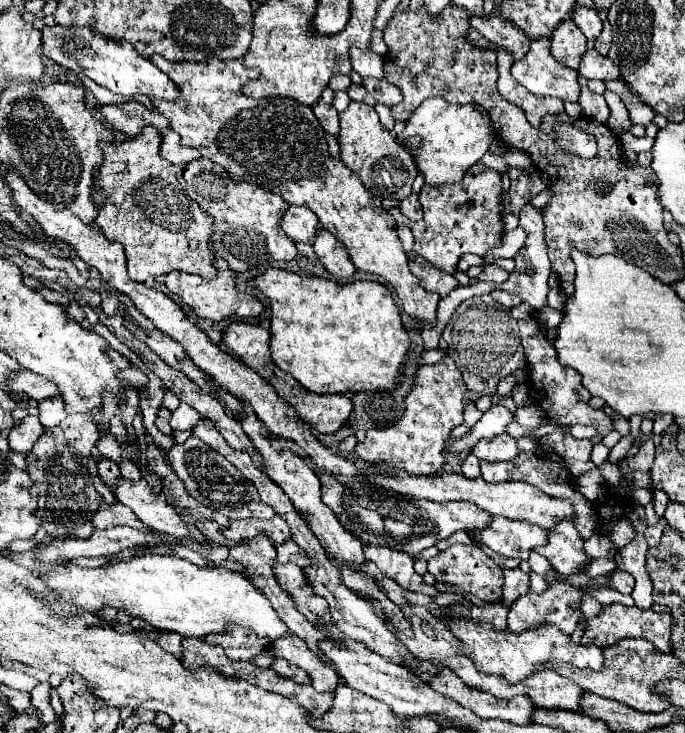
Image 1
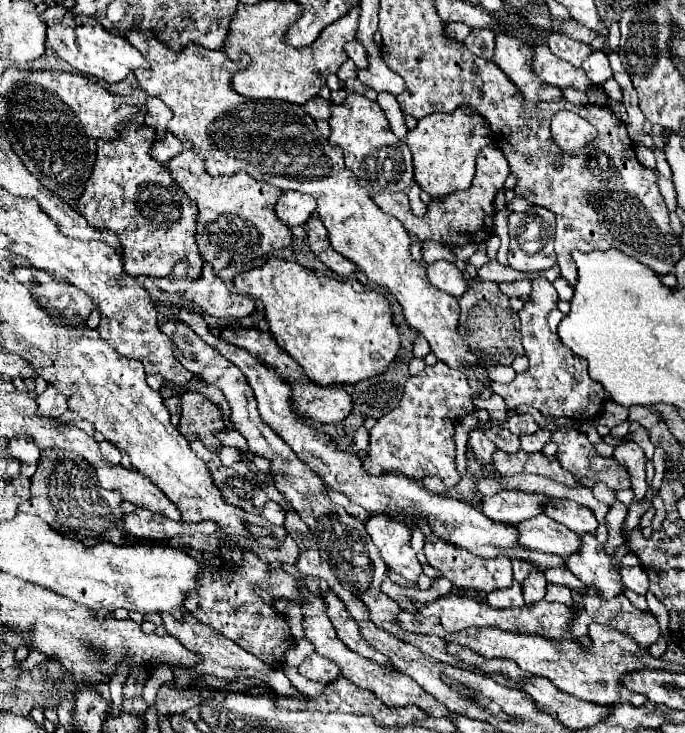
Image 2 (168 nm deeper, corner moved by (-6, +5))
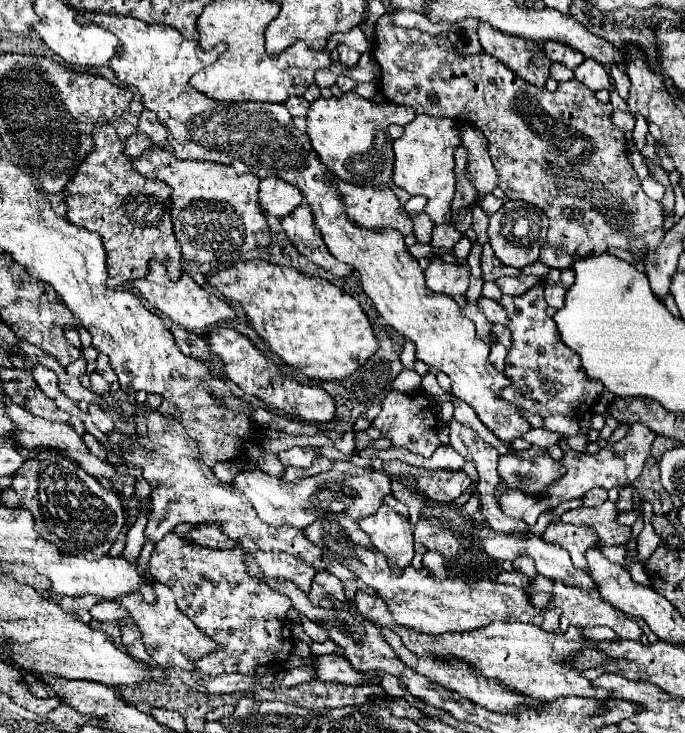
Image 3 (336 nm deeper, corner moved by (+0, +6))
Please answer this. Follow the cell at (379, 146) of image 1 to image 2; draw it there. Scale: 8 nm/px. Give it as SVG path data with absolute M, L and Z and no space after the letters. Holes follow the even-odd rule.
M350 92L342 104L330 104L328 124L328 142L334 148L342 148L346 168L358 178L360 186L368 194L402 192L404 188L414 184L412 154L408 146L390 130L390 124L378 102L372 102L362 94Z

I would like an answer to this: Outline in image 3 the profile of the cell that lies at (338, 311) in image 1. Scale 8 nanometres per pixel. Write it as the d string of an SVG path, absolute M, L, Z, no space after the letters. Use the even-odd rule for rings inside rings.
M254 259L238 262L223 270L216 269L209 274L208 281L214 287L218 287L226 299L234 299L242 305L256 333L270 345L272 353L276 353L284 363L300 369L312 379L322 381L344 379L352 375L360 365L364 365L380 347L374 329L360 303L350 293L346 293L344 289L332 285L322 277L308 277L292 267L282 267Z

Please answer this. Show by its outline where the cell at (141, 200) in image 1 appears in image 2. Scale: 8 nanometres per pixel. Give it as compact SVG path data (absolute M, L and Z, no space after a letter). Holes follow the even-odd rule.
M124 122L118 124L118 132L120 136L116 140L98 142L92 176L88 178L84 192L78 198L80 214L88 220L90 226L98 230L110 230L118 236L122 244L124 274L128 276L168 276L168 272L172 272L172 266L180 260L188 262L190 270L198 272L204 266L204 262L196 246L196 204L192 204L186 192L172 180L170 172L160 162L150 158L150 144L154 142L152 128Z

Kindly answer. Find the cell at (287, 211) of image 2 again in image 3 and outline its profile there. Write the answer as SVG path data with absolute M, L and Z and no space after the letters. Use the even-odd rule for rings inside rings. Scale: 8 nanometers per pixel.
M266 177L260 183L260 207L282 219L286 215L290 215L298 205L302 203L302 193L292 187L290 183L284 183L282 179L274 179L274 177Z

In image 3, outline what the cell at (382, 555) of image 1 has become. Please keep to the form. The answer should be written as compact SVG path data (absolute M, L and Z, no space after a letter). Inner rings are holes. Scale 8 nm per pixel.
M382 505L374 515L360 519L360 529L388 557L388 565L394 571L402 573L410 565L414 557L414 529L408 519L394 513L388 505Z

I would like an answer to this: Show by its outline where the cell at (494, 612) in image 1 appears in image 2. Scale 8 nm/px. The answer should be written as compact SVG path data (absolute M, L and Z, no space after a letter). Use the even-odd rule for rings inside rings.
M512 582L510 588L494 590L492 594L488 594L488 604L494 608L520 608L520 606L524 606L522 584Z

